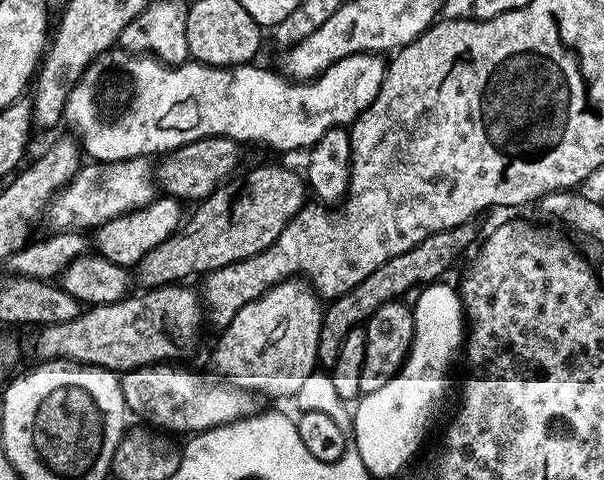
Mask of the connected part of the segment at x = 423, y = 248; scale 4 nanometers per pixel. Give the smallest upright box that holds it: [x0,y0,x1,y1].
[317,221,474,368]

